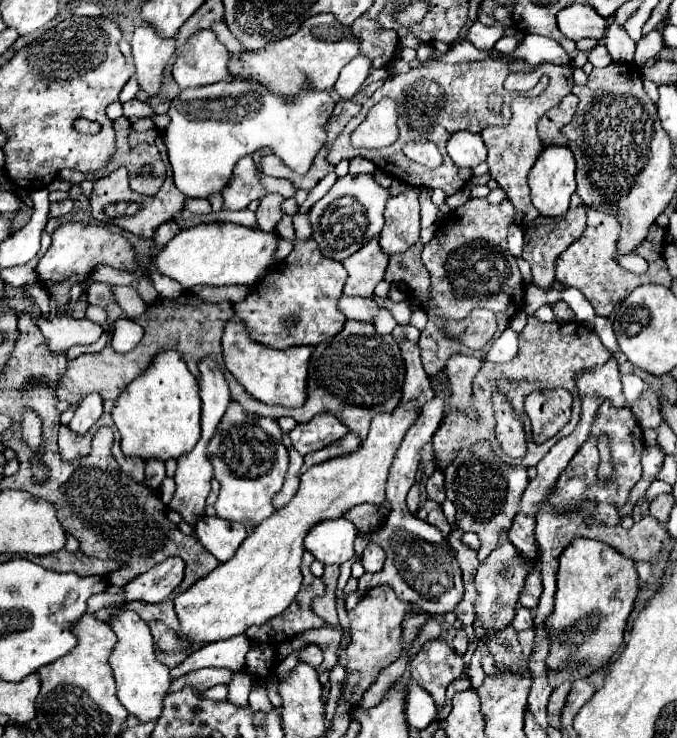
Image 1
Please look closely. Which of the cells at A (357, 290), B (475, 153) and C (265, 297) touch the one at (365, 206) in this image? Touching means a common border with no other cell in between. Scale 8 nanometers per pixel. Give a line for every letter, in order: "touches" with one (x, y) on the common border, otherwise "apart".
A: touches (360, 247)
B: apart
C: touches (322, 253)

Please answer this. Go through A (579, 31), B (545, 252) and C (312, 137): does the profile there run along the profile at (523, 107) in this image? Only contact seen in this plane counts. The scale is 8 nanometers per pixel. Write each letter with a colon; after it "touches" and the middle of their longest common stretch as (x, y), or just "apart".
A: apart
B: touches (531, 220)
C: apart

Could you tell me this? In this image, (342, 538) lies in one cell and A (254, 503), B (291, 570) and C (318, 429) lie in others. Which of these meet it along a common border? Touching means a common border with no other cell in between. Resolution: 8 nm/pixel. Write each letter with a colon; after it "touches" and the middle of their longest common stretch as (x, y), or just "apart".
A: apart
B: touches (317, 524)
C: apart

